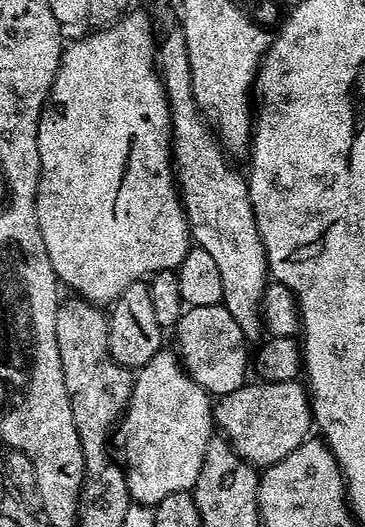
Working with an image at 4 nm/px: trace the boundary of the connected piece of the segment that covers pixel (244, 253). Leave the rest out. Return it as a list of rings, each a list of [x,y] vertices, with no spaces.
[[[175,32],[159,42],[158,68],[172,112],[172,155],[180,200],[184,202],[193,242],[214,258],[214,264],[222,275],[222,304],[230,315],[234,315],[249,342],[256,343],[261,340],[260,333],[265,332],[260,305],[264,302],[264,289],[270,280],[268,256],[258,235],[258,223],[254,219],[245,174],[232,169],[233,162],[220,146],[211,125],[200,114],[198,103],[194,103],[186,39],[183,32]]]

